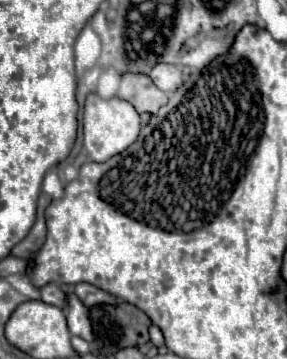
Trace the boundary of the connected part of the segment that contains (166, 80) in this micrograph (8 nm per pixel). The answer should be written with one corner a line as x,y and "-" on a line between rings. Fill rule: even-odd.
156,64
150,70
148,76
164,92
174,92
182,84
182,70
180,70
180,66
172,66
172,64

